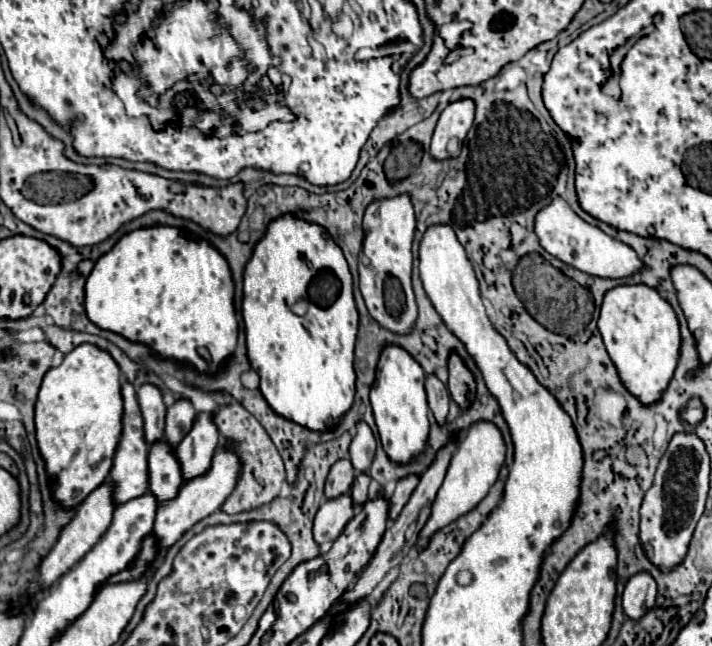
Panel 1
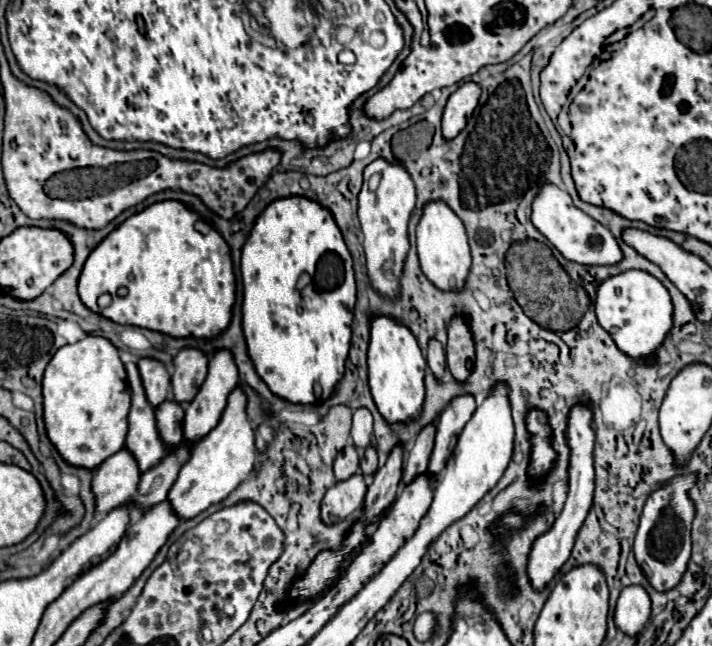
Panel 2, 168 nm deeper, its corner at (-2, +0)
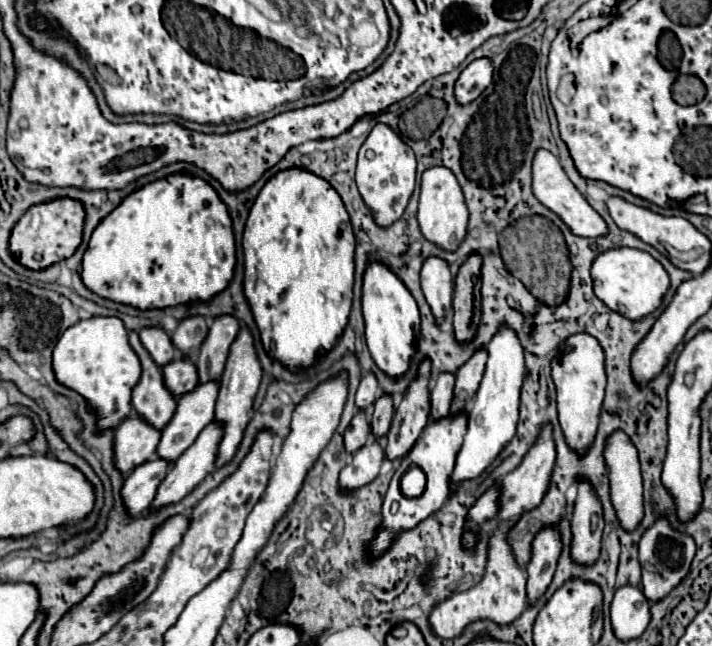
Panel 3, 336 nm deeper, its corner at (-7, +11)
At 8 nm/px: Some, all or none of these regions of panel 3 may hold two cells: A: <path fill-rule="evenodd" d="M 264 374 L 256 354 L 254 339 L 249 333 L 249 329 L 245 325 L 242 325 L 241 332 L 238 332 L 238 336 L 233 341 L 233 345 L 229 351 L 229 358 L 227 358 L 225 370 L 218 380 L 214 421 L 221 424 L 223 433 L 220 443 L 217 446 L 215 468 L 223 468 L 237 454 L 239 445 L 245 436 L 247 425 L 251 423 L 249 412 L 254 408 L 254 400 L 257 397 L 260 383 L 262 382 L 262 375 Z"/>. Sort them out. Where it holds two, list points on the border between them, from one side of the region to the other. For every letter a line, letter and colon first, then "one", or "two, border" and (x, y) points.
A: one

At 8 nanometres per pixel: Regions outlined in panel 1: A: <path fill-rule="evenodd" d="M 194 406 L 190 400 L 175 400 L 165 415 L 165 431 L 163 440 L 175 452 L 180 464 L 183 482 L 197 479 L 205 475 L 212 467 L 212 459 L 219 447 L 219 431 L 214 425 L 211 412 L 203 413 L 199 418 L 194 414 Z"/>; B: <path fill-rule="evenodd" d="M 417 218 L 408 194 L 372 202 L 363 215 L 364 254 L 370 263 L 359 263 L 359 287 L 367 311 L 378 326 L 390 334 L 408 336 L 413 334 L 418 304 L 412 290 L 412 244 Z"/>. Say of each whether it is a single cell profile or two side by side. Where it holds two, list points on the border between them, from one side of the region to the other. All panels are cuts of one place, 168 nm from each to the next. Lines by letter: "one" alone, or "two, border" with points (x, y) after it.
A: two, border (195, 417), (191, 429), (181, 439), (174, 451)
B: one

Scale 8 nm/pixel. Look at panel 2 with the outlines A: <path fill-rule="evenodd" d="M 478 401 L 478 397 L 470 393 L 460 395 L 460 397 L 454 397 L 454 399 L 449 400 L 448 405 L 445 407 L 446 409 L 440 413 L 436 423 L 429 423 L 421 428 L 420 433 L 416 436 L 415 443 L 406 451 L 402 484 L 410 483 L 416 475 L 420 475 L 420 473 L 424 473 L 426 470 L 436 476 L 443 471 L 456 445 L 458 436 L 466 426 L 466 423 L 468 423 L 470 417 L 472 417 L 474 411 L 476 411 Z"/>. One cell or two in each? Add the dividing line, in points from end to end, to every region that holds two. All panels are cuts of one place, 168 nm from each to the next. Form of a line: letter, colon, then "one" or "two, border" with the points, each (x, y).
A: two, border (436, 423), (434, 442), (427, 470)

